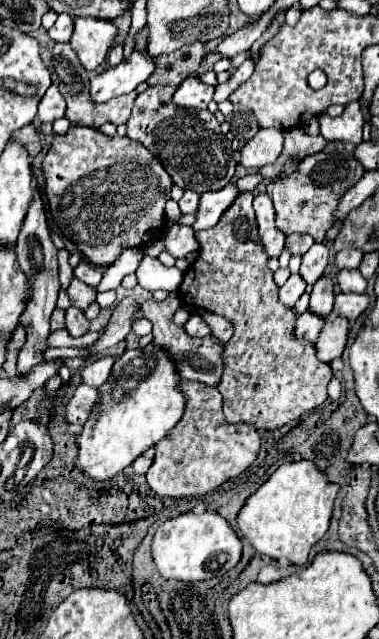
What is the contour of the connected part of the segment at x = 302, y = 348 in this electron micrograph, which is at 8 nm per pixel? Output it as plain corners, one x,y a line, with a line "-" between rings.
250,191
240,193
210,231
196,233
196,241
200,245
198,259
186,269
184,279
178,287
178,295
186,305
222,315
234,327
234,335
226,343
226,349
222,353
224,373
220,383
216,385
216,389
224,397
226,421
248,423
254,425
258,431
272,431
294,421
302,413
320,407
328,399
326,385
332,379
332,371
326,363
316,359
312,343
298,343
292,337
292,325
296,315
292,309
282,307
282,303
278,303
278,285
274,283
272,271
266,265
268,255
258,243
258,227
254,219
252,199
254,195

